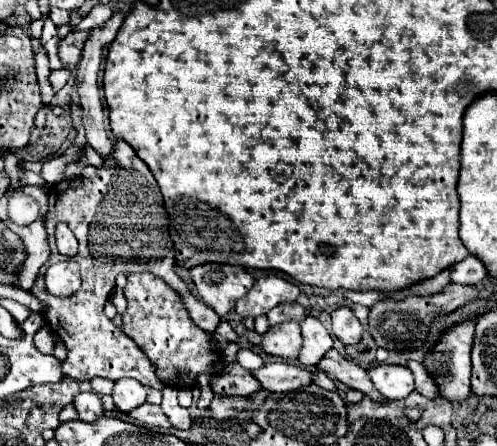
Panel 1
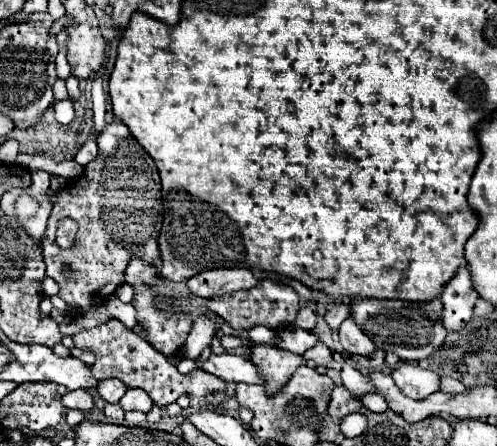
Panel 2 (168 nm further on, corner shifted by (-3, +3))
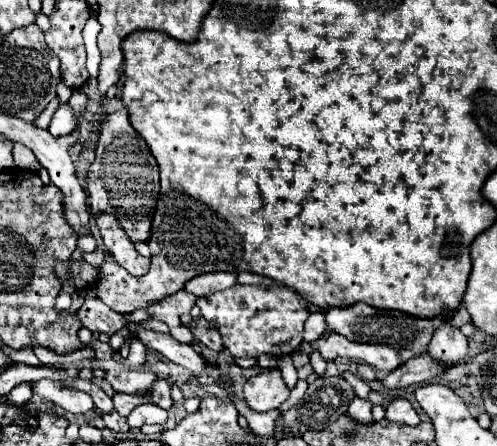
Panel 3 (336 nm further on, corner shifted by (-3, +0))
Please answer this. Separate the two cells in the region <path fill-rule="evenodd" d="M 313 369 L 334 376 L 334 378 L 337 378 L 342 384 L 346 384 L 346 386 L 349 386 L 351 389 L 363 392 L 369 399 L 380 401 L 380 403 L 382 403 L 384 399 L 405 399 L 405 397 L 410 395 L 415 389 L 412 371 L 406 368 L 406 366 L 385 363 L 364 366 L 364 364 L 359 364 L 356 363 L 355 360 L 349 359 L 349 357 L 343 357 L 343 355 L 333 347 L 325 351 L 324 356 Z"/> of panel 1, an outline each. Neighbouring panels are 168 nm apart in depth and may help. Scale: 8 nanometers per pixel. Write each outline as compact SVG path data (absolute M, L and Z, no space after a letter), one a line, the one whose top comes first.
M332 347L325 351L324 356L313 369L334 376L351 389L363 392L369 399L380 401L380 403L385 399L385 396L380 394L372 381L368 379L366 366L356 363L355 360L351 360L349 357L343 357L336 348Z
M371 364L366 366L368 379L387 400L405 399L415 389L412 371L396 364Z

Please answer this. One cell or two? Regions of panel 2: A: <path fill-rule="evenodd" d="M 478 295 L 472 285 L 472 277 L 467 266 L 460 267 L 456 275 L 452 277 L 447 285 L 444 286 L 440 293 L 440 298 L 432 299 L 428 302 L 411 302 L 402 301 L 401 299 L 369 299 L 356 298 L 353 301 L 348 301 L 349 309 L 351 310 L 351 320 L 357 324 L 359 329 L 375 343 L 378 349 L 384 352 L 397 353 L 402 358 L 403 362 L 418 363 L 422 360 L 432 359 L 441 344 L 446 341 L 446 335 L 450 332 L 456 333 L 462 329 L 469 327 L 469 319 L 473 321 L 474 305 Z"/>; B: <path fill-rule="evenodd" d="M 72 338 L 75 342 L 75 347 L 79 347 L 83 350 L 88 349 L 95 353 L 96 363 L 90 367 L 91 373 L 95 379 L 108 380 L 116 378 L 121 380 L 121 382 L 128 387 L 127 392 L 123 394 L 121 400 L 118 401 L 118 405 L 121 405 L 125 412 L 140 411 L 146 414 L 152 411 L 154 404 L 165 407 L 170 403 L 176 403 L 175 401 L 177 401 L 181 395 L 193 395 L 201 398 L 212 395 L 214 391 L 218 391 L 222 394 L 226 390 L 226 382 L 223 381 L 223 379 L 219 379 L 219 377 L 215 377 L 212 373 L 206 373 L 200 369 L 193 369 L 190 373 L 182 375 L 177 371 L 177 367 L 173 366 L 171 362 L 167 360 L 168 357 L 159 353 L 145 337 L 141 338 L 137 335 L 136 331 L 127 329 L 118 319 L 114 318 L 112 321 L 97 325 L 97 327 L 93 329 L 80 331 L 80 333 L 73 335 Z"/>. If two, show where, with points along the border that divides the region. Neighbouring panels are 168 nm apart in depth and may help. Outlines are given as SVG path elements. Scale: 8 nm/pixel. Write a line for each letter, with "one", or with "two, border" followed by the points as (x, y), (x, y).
A: two, border (440, 298), (442, 305), (440, 312), (441, 324), (449, 332)
B: two, border (128, 388), (140, 388), (154, 403)

